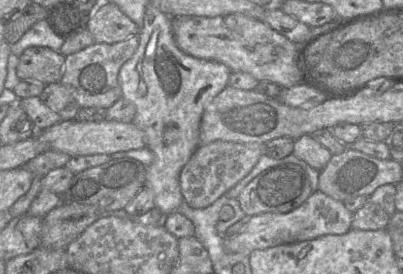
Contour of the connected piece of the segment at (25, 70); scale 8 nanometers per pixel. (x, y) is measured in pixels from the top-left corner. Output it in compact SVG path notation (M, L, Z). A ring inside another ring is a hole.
M31 46L18 57L16 74L20 80L50 84L60 82L65 56L49 47Z

